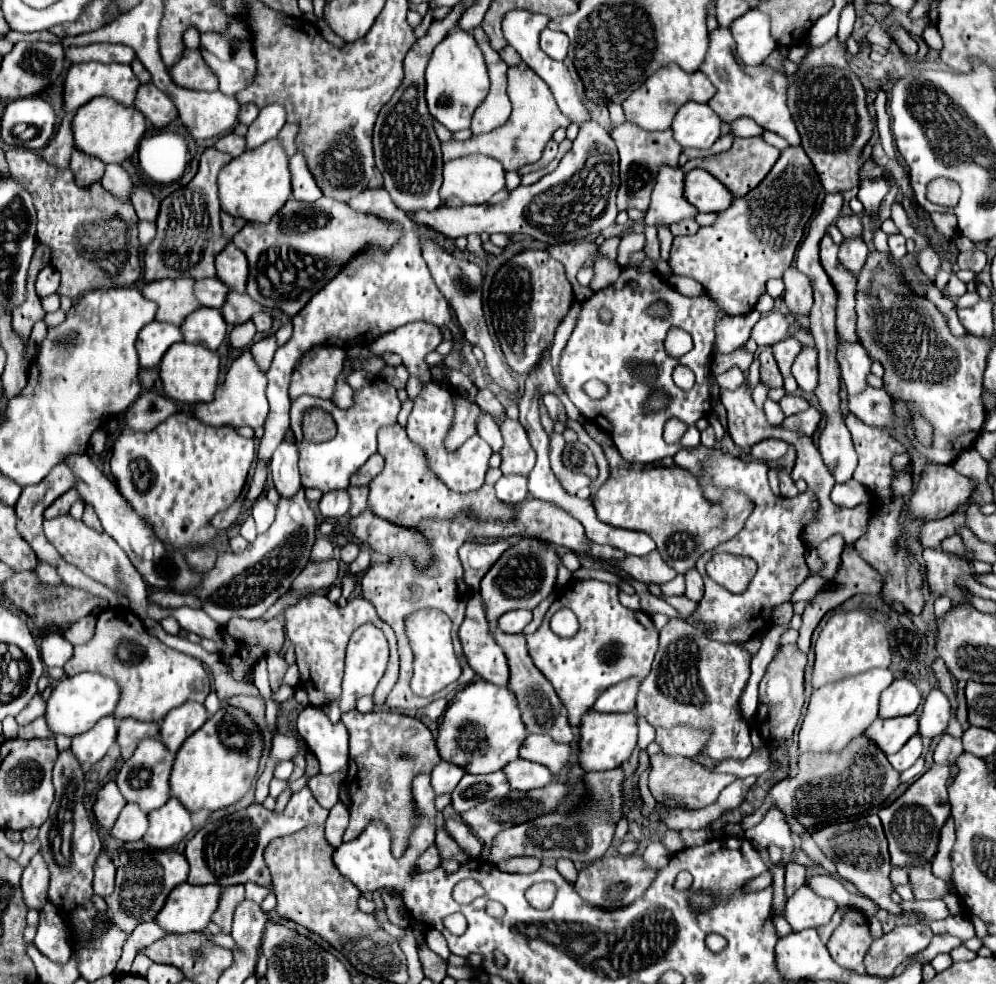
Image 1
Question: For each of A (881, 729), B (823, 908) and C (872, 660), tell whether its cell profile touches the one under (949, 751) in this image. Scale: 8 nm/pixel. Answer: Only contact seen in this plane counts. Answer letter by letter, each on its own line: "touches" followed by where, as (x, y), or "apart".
A: apart
B: apart
C: apart

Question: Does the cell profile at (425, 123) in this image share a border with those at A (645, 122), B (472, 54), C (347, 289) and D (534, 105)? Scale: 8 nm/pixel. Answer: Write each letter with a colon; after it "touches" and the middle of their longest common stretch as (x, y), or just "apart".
A: apart
B: touches (424, 90)
C: touches (393, 200)
D: touches (441, 152)

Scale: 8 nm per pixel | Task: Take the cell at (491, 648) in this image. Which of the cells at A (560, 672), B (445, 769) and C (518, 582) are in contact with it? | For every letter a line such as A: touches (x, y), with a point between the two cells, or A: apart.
A: apart
B: apart
C: touches (484, 612)

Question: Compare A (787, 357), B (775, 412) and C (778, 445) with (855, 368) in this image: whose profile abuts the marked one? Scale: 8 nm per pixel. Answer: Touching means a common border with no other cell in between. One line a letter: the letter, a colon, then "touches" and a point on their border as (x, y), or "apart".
A: apart
B: apart
C: apart

